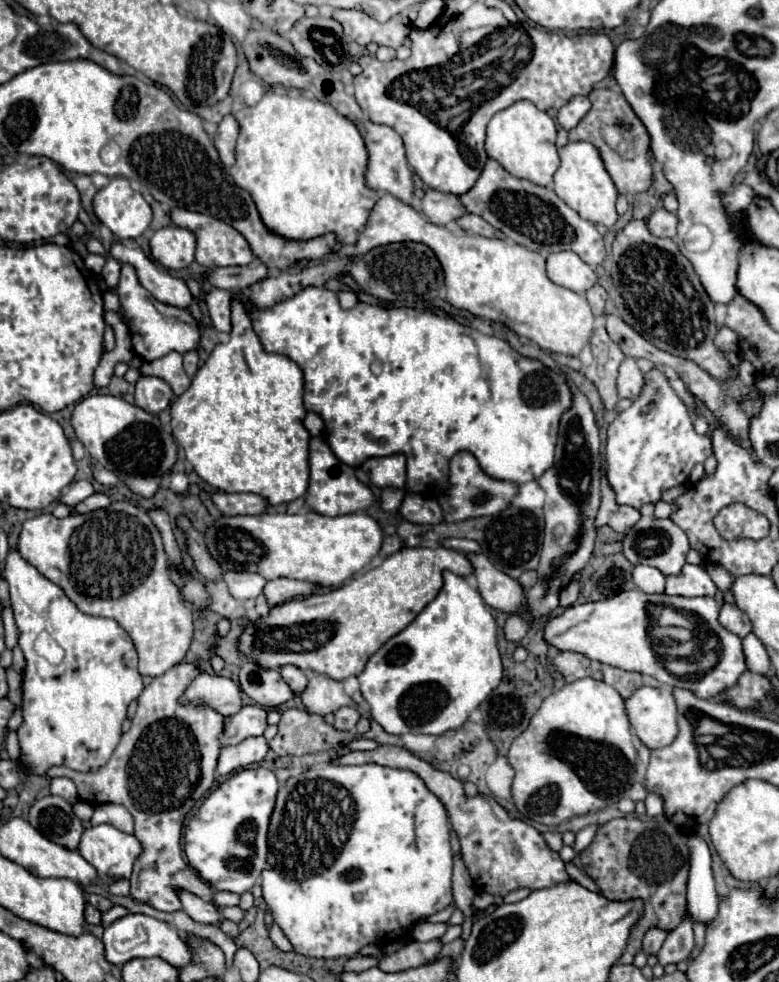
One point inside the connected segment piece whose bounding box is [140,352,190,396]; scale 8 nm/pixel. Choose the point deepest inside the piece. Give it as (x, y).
(170, 368)

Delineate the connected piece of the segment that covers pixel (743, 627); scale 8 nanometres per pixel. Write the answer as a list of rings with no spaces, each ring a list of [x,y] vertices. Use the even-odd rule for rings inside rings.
[[[724,604],[724,606],[720,608],[720,624],[722,624],[728,632],[732,632],[732,634],[736,634],[736,636],[740,636],[740,638],[744,638],[746,634],[752,632],[750,618],[748,618],[742,610],[738,610],[734,604]]]

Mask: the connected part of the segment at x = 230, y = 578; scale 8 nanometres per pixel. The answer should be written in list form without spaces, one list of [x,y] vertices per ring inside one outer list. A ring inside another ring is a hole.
[[[228,572],[224,576],[224,582],[228,584],[230,594],[240,602],[258,598],[266,586],[266,580],[256,572]]]

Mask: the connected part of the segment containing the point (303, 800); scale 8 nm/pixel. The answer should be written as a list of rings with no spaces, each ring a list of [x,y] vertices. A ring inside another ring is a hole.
[[[352,766],[352,768],[320,768],[320,770],[306,770],[298,776],[292,776],[286,780],[284,786],[280,786],[276,808],[270,820],[268,830],[268,864],[270,870],[264,870],[262,874],[262,896],[268,906],[268,912],[272,914],[274,922],[282,928],[284,936],[292,942],[294,950],[302,956],[312,958],[338,958],[338,956],[356,956],[358,950],[366,944],[390,944],[384,940],[398,940],[404,932],[410,930],[410,926],[416,924],[422,916],[432,916],[434,912],[440,912],[448,908],[452,898],[452,848],[450,848],[450,828],[448,828],[448,814],[444,804],[434,796],[422,778],[410,770],[398,770],[388,766]]]

